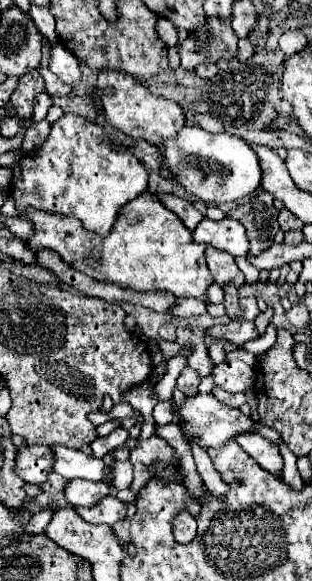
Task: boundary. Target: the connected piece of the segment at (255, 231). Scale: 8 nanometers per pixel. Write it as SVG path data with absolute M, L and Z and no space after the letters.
M257 188L245 204L239 204L229 210L227 216L239 220L245 226L251 244L249 254L257 256L269 246L273 246L273 238L279 230L279 210L273 206L273 196L269 192Z

